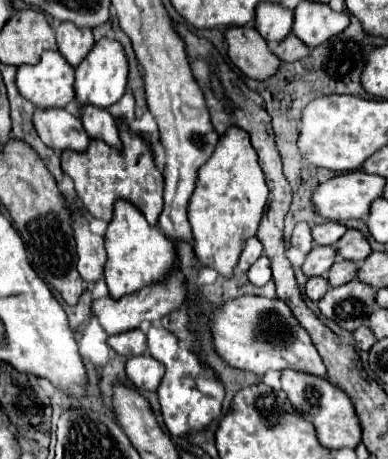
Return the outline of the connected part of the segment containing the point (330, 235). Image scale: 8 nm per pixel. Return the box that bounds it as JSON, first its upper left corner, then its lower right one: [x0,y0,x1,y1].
[312,222,346,246]

